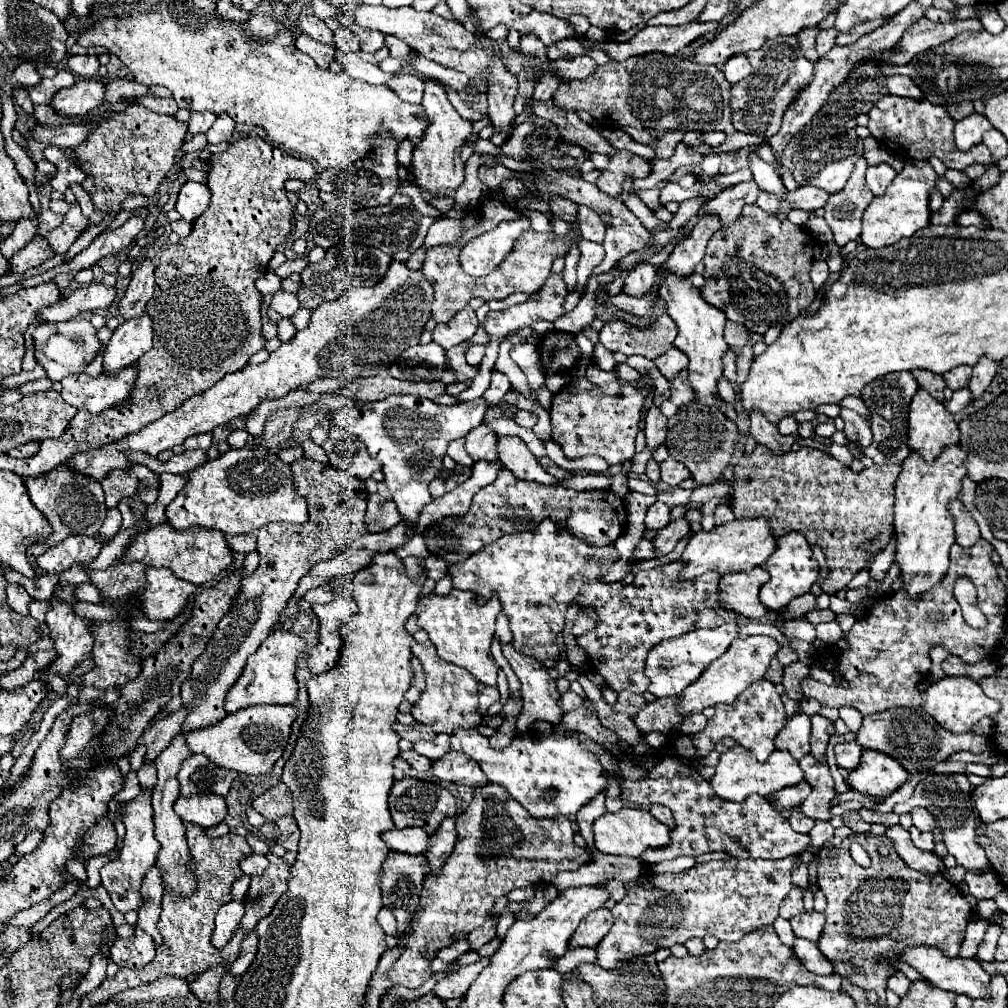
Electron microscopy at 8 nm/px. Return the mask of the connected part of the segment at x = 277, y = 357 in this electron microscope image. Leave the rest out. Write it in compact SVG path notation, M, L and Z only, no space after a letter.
M392 261L384 279L374 287L352 287L344 291L342 297L320 303L312 311L310 325L298 331L290 341L282 343L280 349L270 353L268 361L224 375L224 379L220 379L208 391L192 395L192 399L186 399L176 411L164 415L148 427L130 433L126 439L118 439L106 447L74 455L70 461L64 461L64 465L72 467L84 477L102 481L108 471L130 469L132 461L126 457L126 449L144 451L150 457L156 457L164 449L182 445L184 439L192 435L210 433L218 425L228 423L232 417L250 413L262 401L280 399L288 391L308 385L316 379L374 377L382 369L388 369L388 365L392 365L408 347L418 345L424 325L430 319L432 295L434 291L426 283L422 271L412 271L404 263Z

